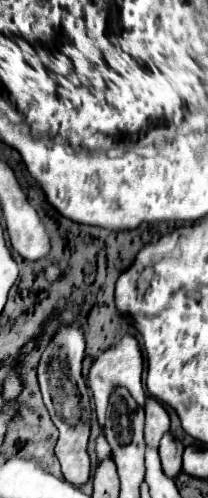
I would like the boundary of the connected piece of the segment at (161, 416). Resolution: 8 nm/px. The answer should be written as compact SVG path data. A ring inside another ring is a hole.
M148 399L148 403L146 403L146 429L144 429L146 443L152 445L152 449L158 449L160 437L168 431L170 431L168 411L156 399Z

